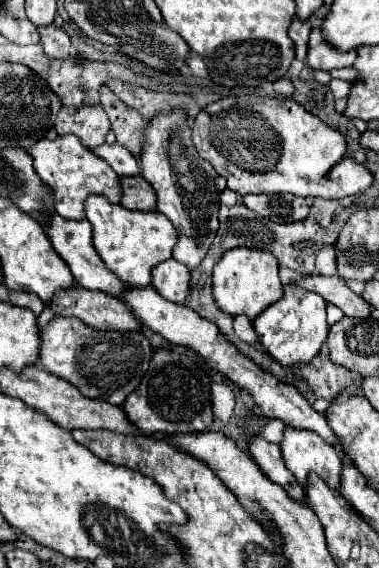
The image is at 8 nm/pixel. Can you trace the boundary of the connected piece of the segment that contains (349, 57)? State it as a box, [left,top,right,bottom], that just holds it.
[306,29,356,71]

